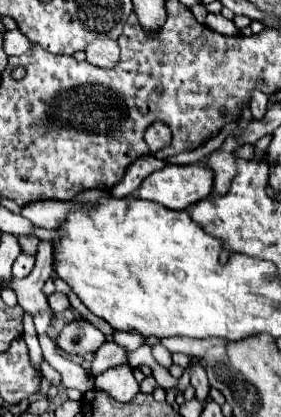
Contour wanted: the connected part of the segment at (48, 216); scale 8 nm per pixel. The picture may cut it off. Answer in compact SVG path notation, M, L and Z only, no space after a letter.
M39 201L39 203L21 207L21 215L29 219L35 227L59 229L73 205L75 201L65 201L65 203L63 201Z

